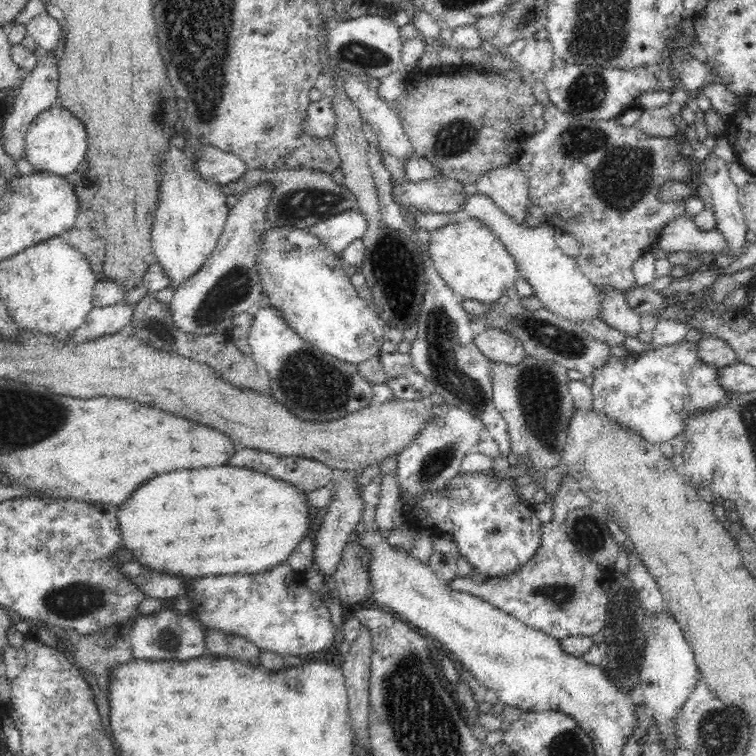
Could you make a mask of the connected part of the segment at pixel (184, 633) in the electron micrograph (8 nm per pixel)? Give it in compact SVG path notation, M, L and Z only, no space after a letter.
M166 608L152 615L137 616L133 623L130 642L136 659L187 661L207 654L205 628L191 614Z

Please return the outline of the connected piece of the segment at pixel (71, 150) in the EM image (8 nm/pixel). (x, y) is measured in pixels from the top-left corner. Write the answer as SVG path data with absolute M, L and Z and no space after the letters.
M58 104L38 114L25 136L25 157L33 172L68 176L78 170L87 150L87 132L81 120Z

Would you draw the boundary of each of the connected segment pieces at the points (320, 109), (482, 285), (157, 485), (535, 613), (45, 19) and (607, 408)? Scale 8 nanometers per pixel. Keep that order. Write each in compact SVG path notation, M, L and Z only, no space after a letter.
M323 95L320 100L312 101L308 105L303 130L310 136L333 140L336 132L336 113L332 108L330 95Z
M462 217L459 222L446 224L430 231L428 253L446 286L461 300L484 305L498 302L515 285L520 275L512 255L481 220Z
M228 464L214 466L214 468L200 468L200 470L176 470L170 474L160 474L156 478L150 478L146 484L142 484L134 494L124 502L118 510L118 526L121 539L126 550L134 554L134 560L142 566L150 568L152 572L164 572L172 576L182 578L200 578L200 576L230 576L232 574L254 574L268 570L270 567L286 563L287 558L293 553L301 540L306 538L310 530L309 506L307 505L307 492L302 492L297 486L292 486L285 480L276 480L273 476Z
M564 476L553 499L552 520L542 523L541 541L534 556L518 570L478 583L458 575L449 582L452 589L467 592L489 602L498 610L513 616L526 626L541 630L554 638L572 635L594 636L605 625L608 595L602 583L604 572L593 558L585 557L572 547L566 534L566 518L570 510L584 508L591 500L580 492L577 480Z
M47 12L39 14L25 25L27 34L36 40L37 46L53 52L60 50L62 44L62 23L52 18Z
M682 340L670 346L657 346L653 351L633 353L631 357L619 359L614 356L608 358L606 365L600 366L593 374L594 384L591 387L593 394L594 411L622 423L626 429L633 430L652 444L670 442L675 436L682 436L685 429L685 420L697 411L715 409L734 393L724 391L718 383L720 368L706 364L697 357L698 342Z

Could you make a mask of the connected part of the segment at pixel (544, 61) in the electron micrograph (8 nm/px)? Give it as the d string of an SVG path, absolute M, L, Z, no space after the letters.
M527 40L526 46L523 48L519 56L515 59L521 64L526 72L532 72L535 75L541 75L554 68L553 47L548 40Z

